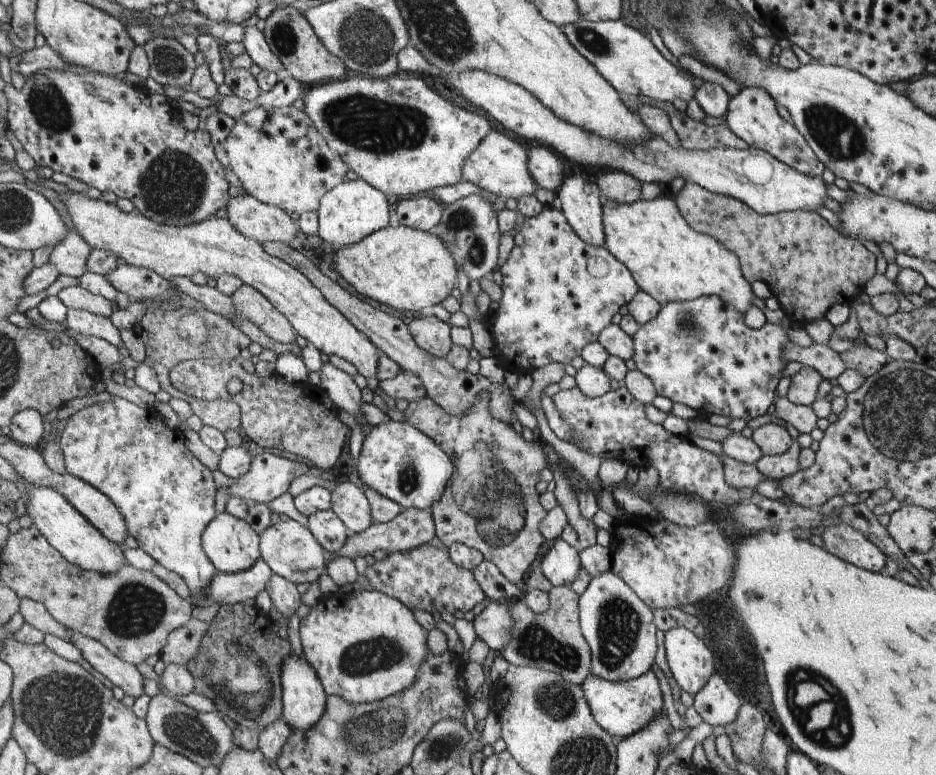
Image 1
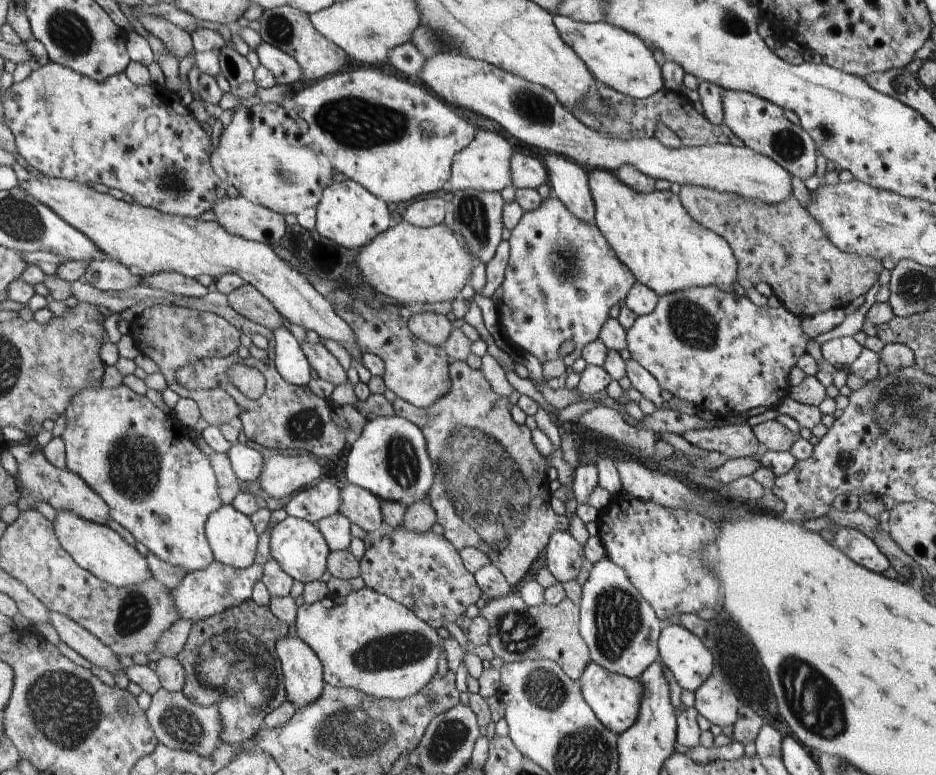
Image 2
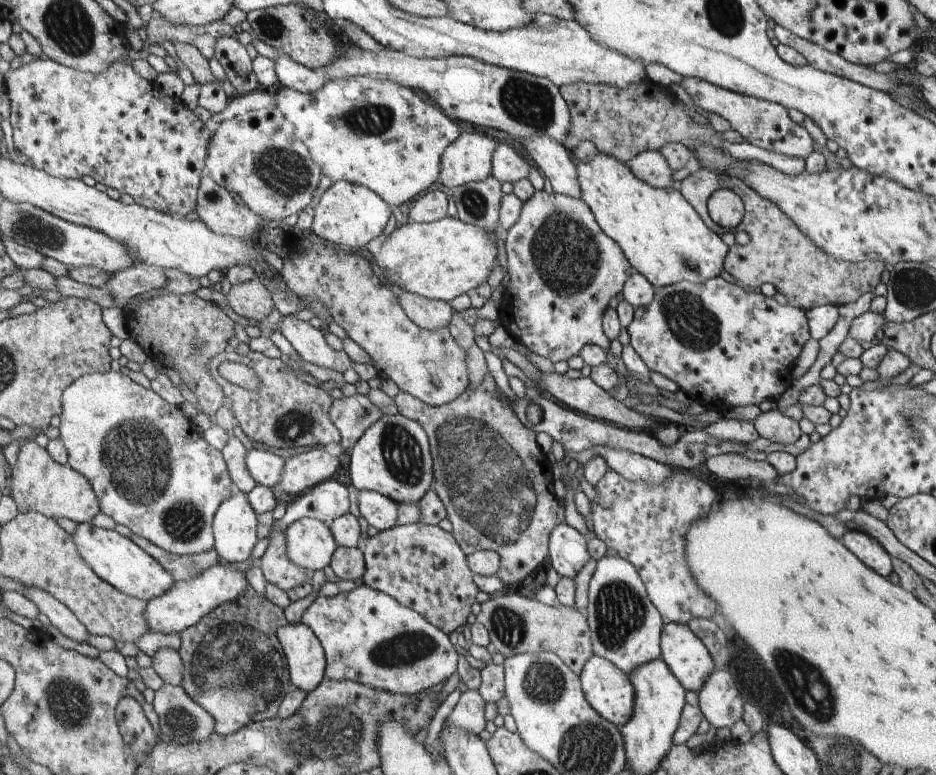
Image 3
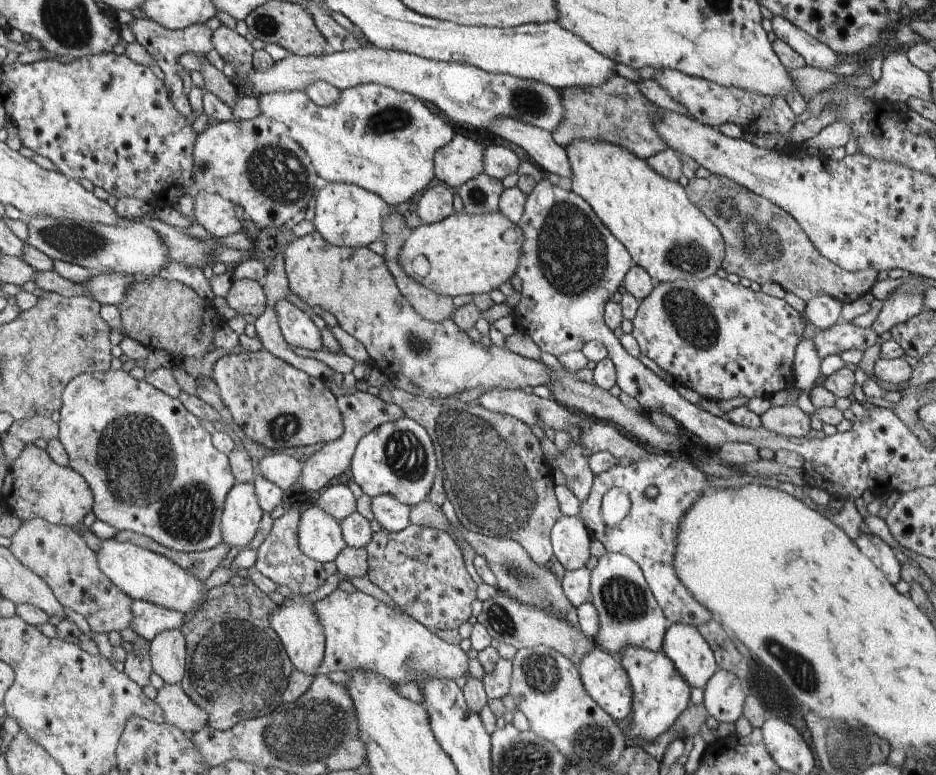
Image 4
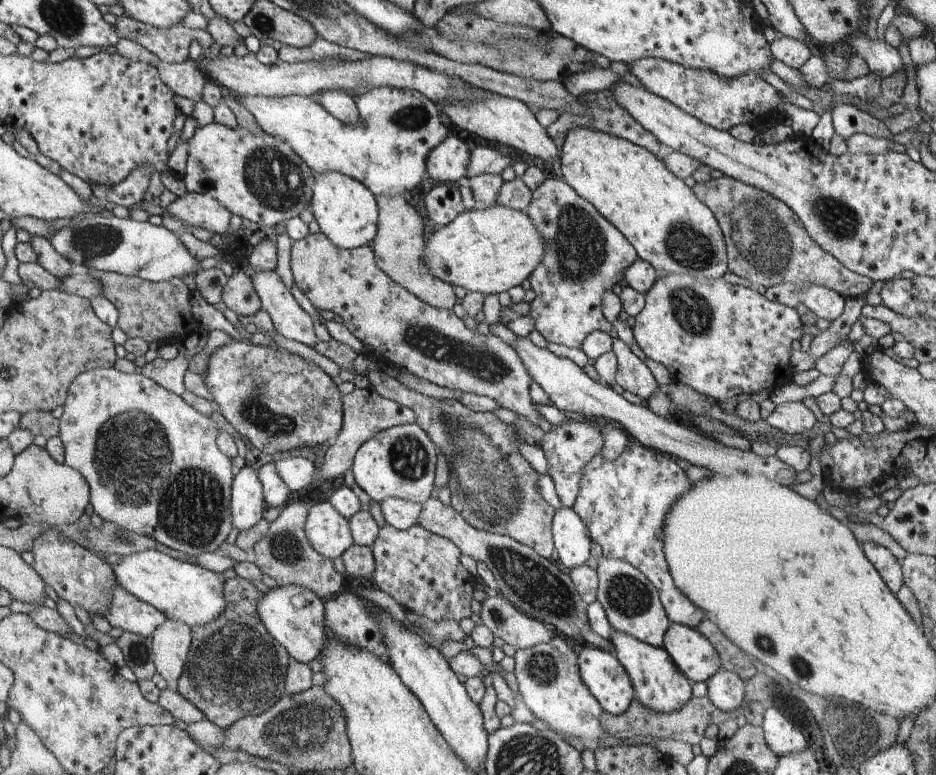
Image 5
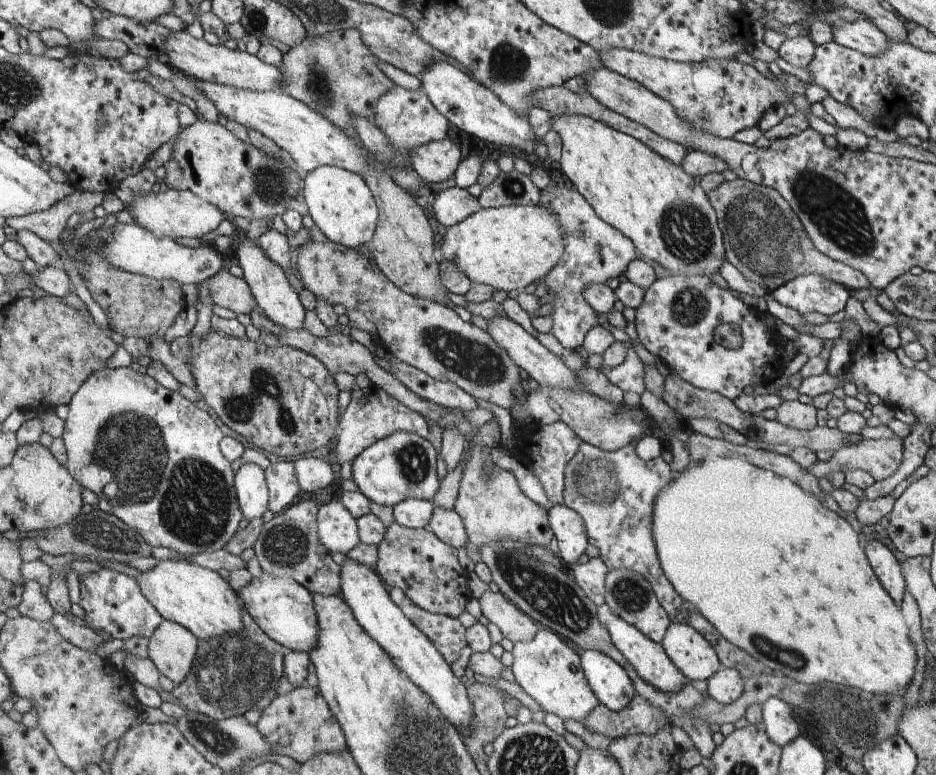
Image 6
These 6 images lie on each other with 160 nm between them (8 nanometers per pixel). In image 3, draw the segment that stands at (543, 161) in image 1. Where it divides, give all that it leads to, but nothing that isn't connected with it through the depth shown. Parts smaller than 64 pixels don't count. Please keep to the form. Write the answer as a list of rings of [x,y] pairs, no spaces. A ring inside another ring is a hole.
[[[498,144],[495,148],[494,162],[492,163],[492,174],[502,184],[511,182],[514,184],[524,177],[528,177],[530,164],[522,158],[518,152],[510,148],[508,144]]]

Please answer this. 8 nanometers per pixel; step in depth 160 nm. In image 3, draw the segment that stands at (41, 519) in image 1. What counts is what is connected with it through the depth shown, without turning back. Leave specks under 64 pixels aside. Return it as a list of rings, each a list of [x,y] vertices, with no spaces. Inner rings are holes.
[[[82,523],[72,535],[77,547],[96,574],[108,581],[120,592],[144,600],[156,599],[171,590],[178,582],[172,572],[167,571],[150,553],[131,538],[120,535],[114,529],[103,529]]]

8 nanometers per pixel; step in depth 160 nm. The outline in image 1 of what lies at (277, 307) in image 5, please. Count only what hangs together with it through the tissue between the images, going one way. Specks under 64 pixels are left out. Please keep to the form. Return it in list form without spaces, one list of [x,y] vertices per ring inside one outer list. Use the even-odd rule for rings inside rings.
[[[323,359],[323,363],[321,368],[317,372],[318,376],[320,376],[321,386],[324,387],[324,390],[328,393],[328,396],[332,397],[332,400],[336,403],[338,408],[347,410],[350,414],[353,414],[358,420],[359,423],[366,430],[368,428],[367,423],[365,422],[364,414],[361,411],[361,389],[354,383],[352,379],[352,375],[349,375],[347,372],[336,368],[330,361]]]

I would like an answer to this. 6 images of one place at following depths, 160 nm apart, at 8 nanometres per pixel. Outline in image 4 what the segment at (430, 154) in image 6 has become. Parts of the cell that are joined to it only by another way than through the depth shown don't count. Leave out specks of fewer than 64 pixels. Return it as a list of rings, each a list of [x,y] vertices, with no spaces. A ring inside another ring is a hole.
[[[464,135],[435,152],[435,177],[450,188],[458,188],[483,172],[484,151],[478,142]]]

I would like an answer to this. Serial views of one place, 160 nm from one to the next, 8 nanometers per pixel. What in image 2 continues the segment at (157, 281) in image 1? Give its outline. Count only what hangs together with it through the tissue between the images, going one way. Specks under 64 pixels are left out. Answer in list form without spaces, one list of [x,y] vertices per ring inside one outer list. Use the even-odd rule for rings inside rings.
[[[108,258],[94,260],[87,264],[82,276],[84,282],[101,291],[120,291],[143,284],[140,272],[130,270],[123,264],[111,264]]]

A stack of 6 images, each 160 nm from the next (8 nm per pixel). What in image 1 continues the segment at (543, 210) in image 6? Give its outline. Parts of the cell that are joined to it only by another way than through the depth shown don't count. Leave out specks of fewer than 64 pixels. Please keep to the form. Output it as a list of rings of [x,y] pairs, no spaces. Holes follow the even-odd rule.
[[[400,225],[373,232],[366,239],[335,252],[335,270],[360,294],[398,310],[419,310],[448,298],[458,282],[456,256],[432,232]]]

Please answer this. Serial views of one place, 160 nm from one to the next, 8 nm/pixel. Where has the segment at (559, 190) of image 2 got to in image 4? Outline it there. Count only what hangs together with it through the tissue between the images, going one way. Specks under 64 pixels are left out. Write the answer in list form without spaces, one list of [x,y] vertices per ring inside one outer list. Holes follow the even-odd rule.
[[[514,117],[494,119],[485,129],[526,150],[544,175],[552,173],[562,178],[571,178],[571,164],[565,147],[556,144],[551,132]]]

